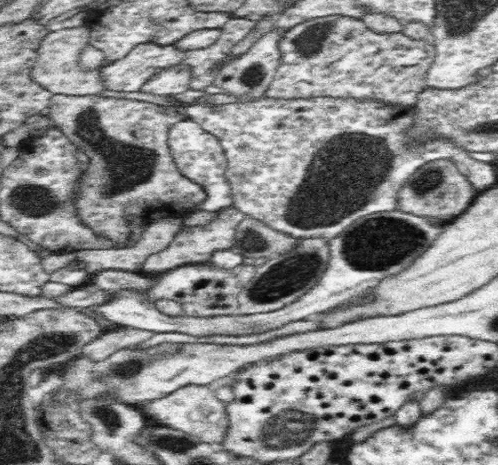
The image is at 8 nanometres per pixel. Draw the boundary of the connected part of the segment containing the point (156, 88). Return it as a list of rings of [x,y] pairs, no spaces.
[[[174,67],[172,71],[158,73],[156,79],[146,83],[142,93],[150,93],[158,97],[164,97],[164,95],[176,97],[186,93],[190,89],[190,83],[192,83],[192,71],[188,71],[188,67]]]

